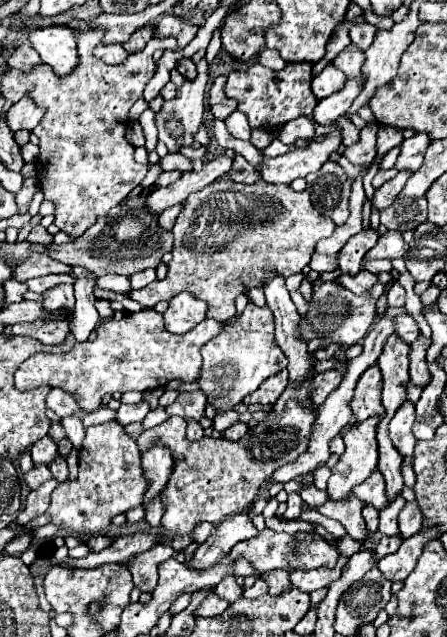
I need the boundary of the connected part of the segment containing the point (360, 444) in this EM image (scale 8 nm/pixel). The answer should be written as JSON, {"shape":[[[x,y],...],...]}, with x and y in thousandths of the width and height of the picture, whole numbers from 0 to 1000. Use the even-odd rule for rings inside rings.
{"shape":[[[828,655],[810,664],[792,664],[770,683],[774,708],[761,714],[756,730],[734,752],[734,780],[743,786],[770,786],[787,768],[819,755],[846,733],[846,699],[837,686],[837,667],[846,655]]]}

